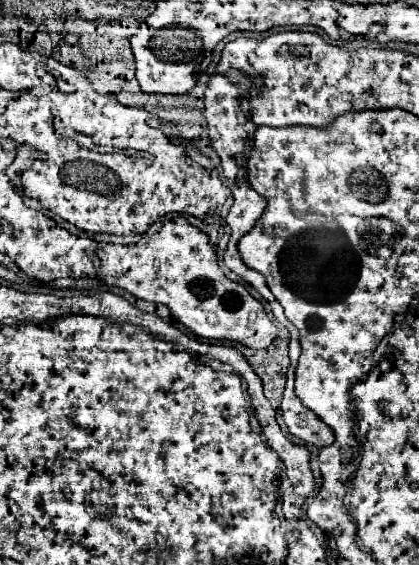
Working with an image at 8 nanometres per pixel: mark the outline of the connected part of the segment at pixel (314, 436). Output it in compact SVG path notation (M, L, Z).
M289 366L287 386L285 386L283 406L281 406L281 412L283 412L283 418L285 418L287 430L295 438L299 438L299 440L303 440L307 444L313 444L317 448L323 448L323 446L333 444L333 440L335 440L333 430L317 414L313 414L309 408L305 408L301 404L301 400L295 396L293 376L295 376L295 368Z

